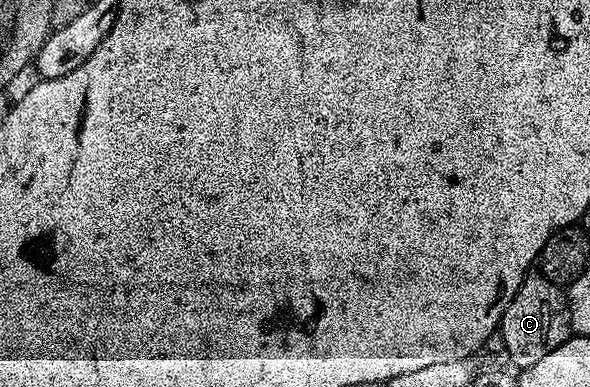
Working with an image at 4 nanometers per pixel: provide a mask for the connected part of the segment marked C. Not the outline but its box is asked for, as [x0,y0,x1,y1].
[498,274,572,370]

